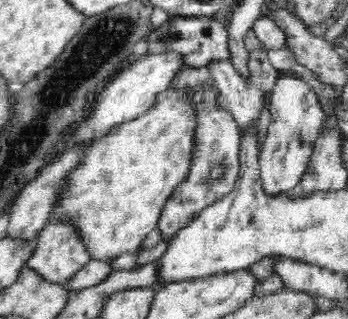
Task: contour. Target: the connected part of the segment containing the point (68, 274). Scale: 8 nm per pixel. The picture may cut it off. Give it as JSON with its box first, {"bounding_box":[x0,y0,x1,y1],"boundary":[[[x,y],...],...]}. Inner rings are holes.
{"bounding_box":[26,219,91,283],"boundary":[[[54,219],[40,230],[36,237],[36,251],[28,259],[26,265],[38,270],[40,274],[52,283],[68,283],[77,271],[80,271],[91,260],[90,252],[82,236],[80,229],[72,219]]]}

